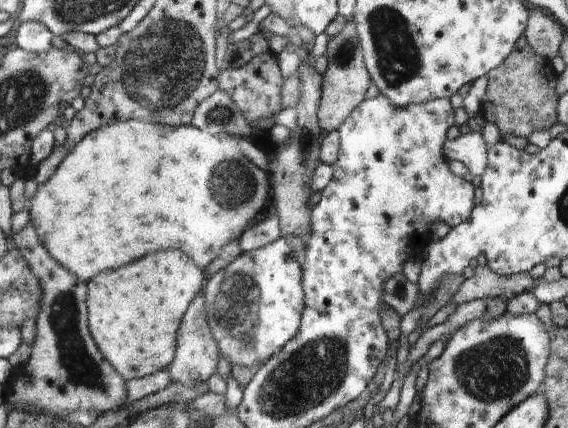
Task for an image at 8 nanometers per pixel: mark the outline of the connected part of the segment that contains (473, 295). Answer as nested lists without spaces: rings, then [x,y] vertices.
[[[488,265],[477,266],[475,273],[462,282],[450,302],[456,305],[475,299],[511,299],[529,294],[536,281],[528,272],[515,275],[498,275]]]

